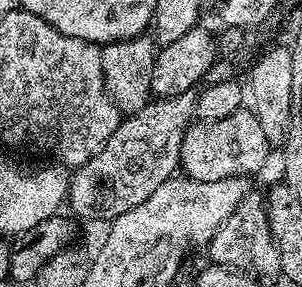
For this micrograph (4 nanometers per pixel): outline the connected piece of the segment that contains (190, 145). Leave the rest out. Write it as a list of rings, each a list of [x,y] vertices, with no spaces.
[[[242,106],[227,118],[203,120],[189,125],[182,140],[180,171],[199,182],[216,182],[220,179],[257,172],[269,156],[271,143],[265,136],[252,107]]]

